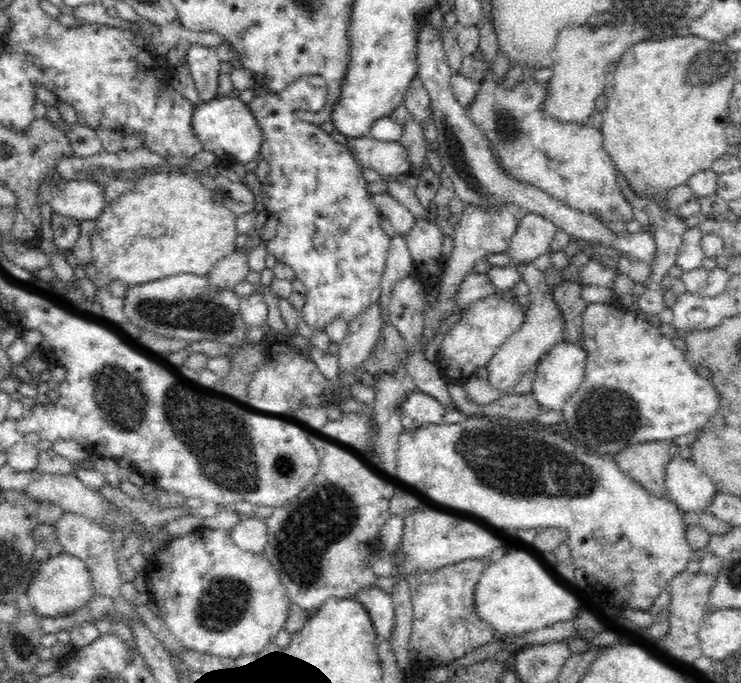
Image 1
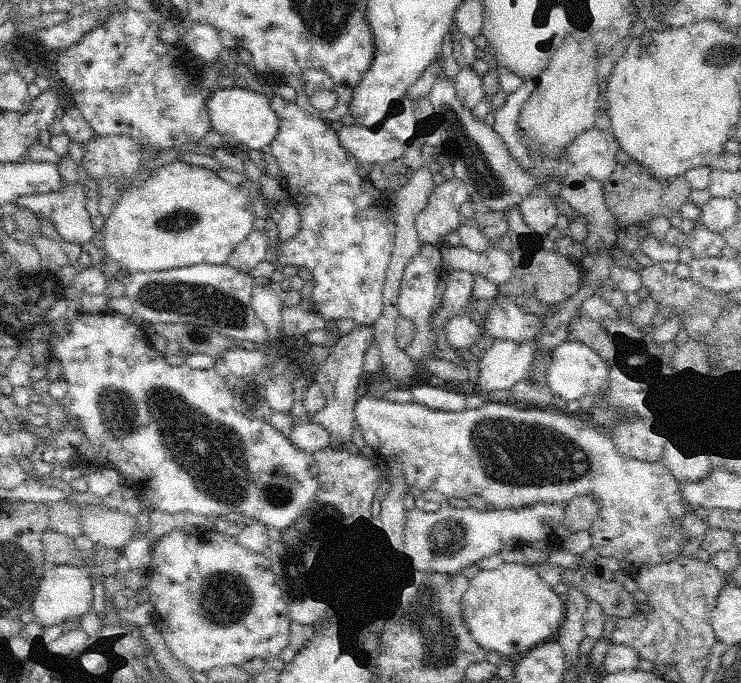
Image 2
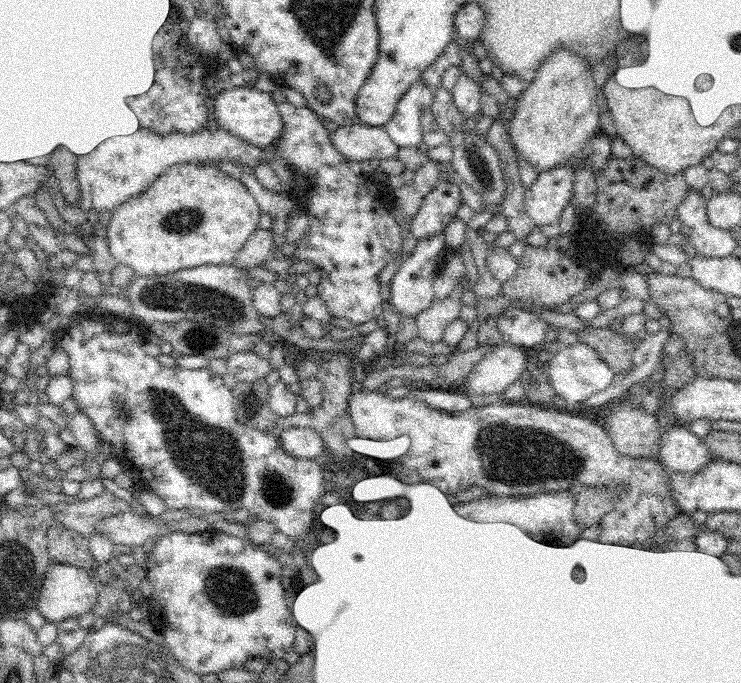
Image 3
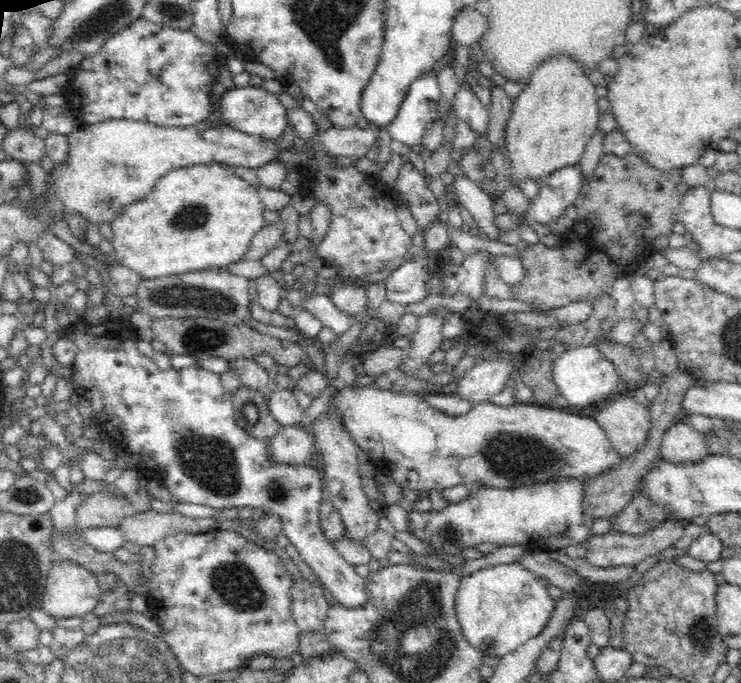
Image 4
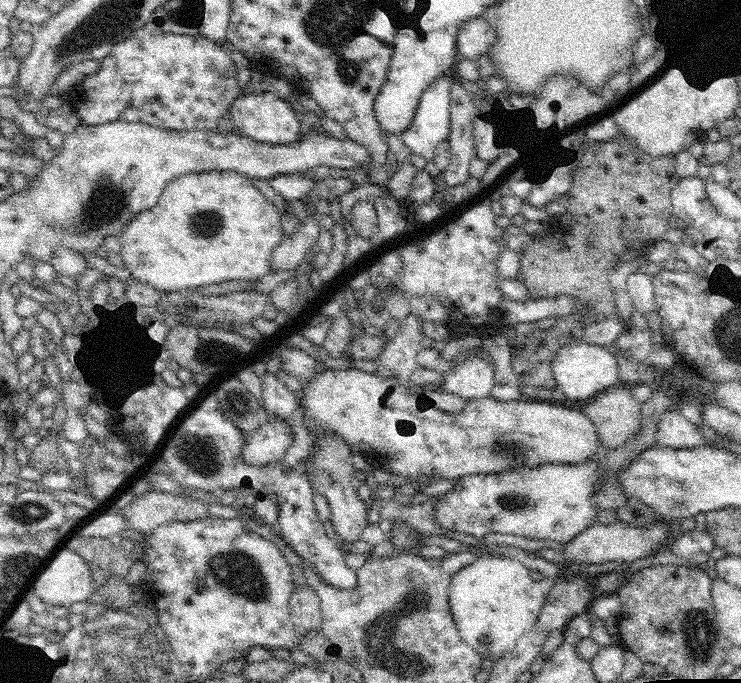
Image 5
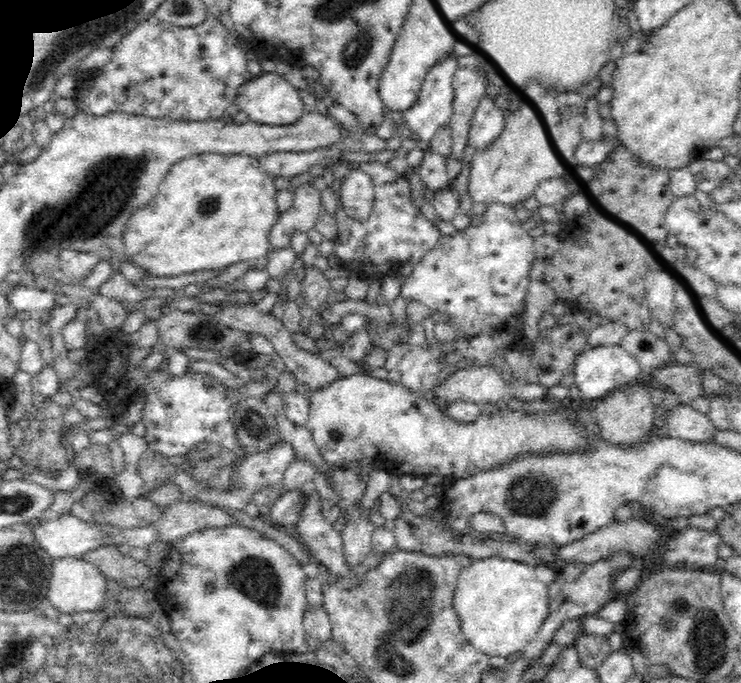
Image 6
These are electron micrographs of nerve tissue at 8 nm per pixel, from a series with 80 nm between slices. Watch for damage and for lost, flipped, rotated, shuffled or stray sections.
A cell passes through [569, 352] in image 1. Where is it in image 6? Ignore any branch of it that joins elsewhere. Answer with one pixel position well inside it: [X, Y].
[598, 371]

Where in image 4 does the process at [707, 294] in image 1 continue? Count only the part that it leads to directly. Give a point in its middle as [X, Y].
[737, 281]

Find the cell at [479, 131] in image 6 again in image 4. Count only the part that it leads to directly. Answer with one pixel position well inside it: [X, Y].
[468, 107]

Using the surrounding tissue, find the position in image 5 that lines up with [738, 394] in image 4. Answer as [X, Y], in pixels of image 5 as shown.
[734, 389]

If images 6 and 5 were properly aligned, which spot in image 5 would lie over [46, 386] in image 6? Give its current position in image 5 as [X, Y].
[53, 397]

